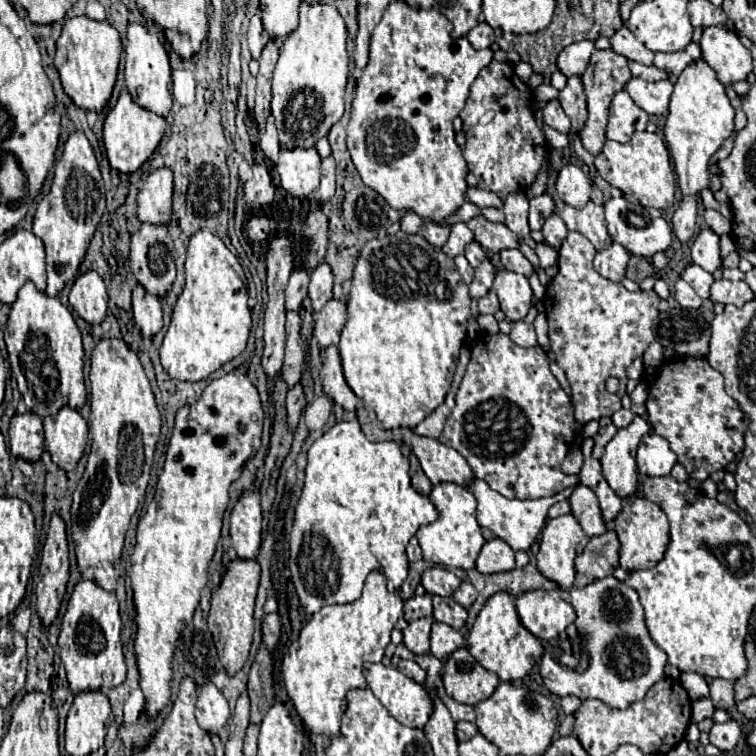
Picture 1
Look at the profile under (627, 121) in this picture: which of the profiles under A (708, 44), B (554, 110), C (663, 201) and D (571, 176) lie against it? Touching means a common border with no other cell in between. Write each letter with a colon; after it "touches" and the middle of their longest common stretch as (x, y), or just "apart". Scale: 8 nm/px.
A: apart
B: apart
C: touches (622, 142)
D: apart

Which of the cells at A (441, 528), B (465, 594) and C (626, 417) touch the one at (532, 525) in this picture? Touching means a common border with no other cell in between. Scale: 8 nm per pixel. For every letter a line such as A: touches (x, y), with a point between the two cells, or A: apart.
A: touches (476, 507)
B: apart
C: apart

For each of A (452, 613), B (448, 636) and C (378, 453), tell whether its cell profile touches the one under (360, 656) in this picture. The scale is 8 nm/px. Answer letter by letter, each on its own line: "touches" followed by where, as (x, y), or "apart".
A: apart
B: apart
C: touches (361, 591)

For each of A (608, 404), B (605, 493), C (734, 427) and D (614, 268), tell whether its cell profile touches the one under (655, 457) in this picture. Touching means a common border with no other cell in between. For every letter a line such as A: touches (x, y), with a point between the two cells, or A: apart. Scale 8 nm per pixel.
A: apart
B: apart
C: touches (668, 443)
D: apart

